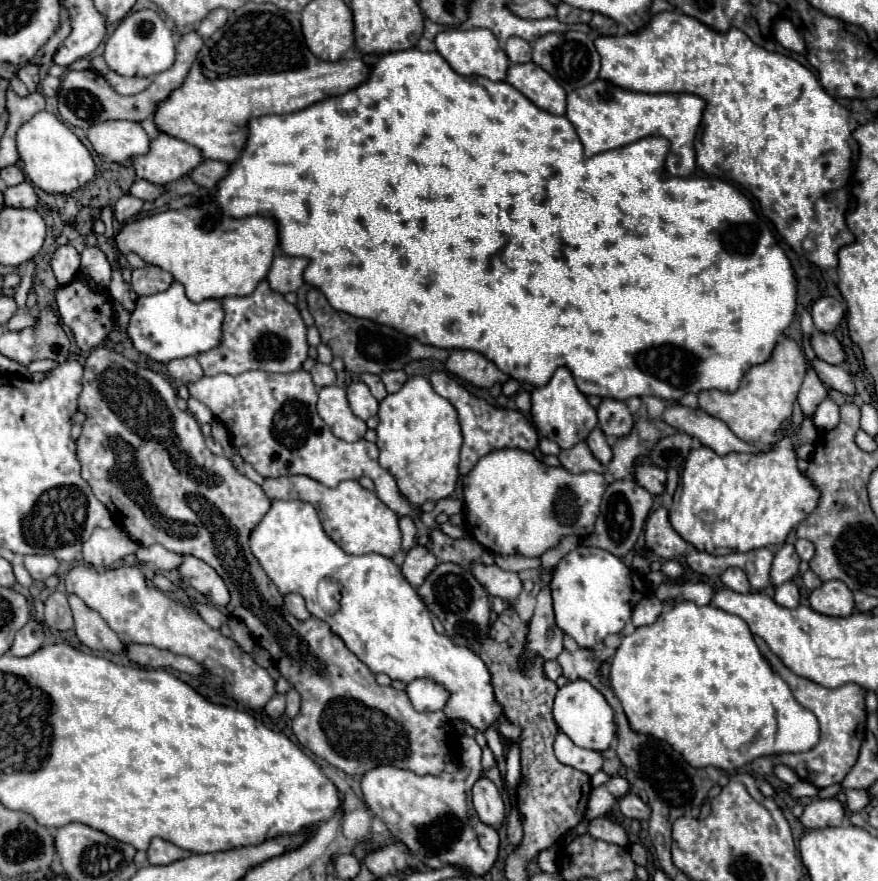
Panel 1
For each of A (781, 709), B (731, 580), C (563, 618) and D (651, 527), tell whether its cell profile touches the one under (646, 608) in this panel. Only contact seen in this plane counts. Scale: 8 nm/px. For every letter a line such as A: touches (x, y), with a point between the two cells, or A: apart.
A: touches (654, 621)
B: apart
C: touches (637, 604)
D: apart

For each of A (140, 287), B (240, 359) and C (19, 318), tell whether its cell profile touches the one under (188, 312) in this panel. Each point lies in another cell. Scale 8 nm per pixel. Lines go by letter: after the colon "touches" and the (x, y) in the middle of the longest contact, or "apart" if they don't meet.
A: touches (158, 292)
B: touches (221, 331)
C: apart

